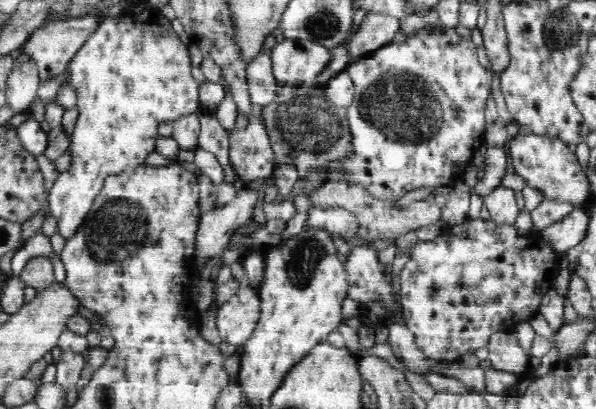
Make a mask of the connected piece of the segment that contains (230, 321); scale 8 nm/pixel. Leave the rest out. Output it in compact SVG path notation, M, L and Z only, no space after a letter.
M248 285L222 301L217 309L216 326L224 342L241 348L255 330L261 312L258 293Z

